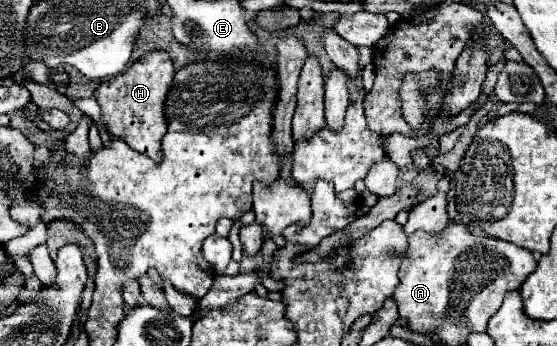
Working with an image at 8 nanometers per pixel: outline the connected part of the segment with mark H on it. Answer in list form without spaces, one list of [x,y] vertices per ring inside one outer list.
[[[151,51],[143,59],[135,61],[123,73],[103,81],[95,89],[95,99],[101,105],[103,121],[109,133],[127,139],[127,143],[145,153],[151,159],[161,159],[161,135],[167,131],[167,121],[163,115],[163,103],[167,99],[167,91],[171,87],[171,79],[175,75],[173,61],[167,51]]]

